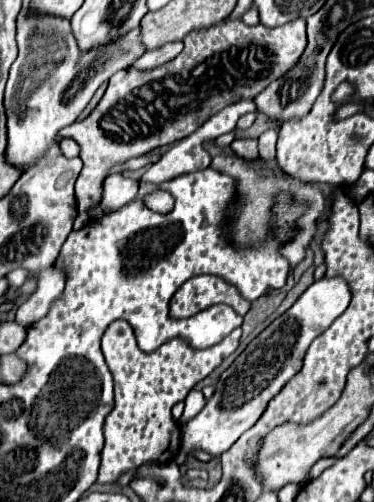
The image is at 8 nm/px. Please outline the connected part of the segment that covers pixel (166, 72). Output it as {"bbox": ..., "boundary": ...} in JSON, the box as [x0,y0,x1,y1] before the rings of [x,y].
{"bbox":[59,18,307,215],"boundary":[[[297,18],[279,28],[267,28],[263,24],[245,26],[241,20],[233,20],[233,22],[223,20],[221,24],[213,24],[205,30],[191,32],[183,40],[185,42],[183,52],[161,68],[155,68],[149,72],[127,68],[127,70],[113,74],[109,80],[107,92],[97,104],[97,108],[85,120],[73,122],[71,126],[59,132],[59,138],[71,136],[81,146],[83,168],[75,182],[77,211],[87,212],[89,215],[91,210],[101,208],[99,204],[103,200],[103,180],[113,166],[129,158],[143,156],[157,146],[173,144],[177,140],[187,138],[201,126],[201,122],[205,122],[213,114],[213,110],[225,108],[227,104],[241,100],[241,98],[253,100],[273,80],[281,78],[303,56],[303,48],[307,44],[305,28],[307,28],[307,22],[303,18]]]}

